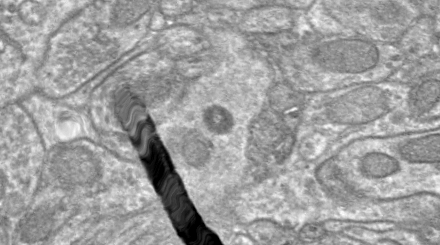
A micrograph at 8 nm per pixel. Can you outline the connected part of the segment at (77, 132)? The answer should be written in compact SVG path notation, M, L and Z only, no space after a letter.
M40 92L18 103L33 119L46 152L59 143L81 138L100 143L101 132L95 128L86 110L71 108Z

